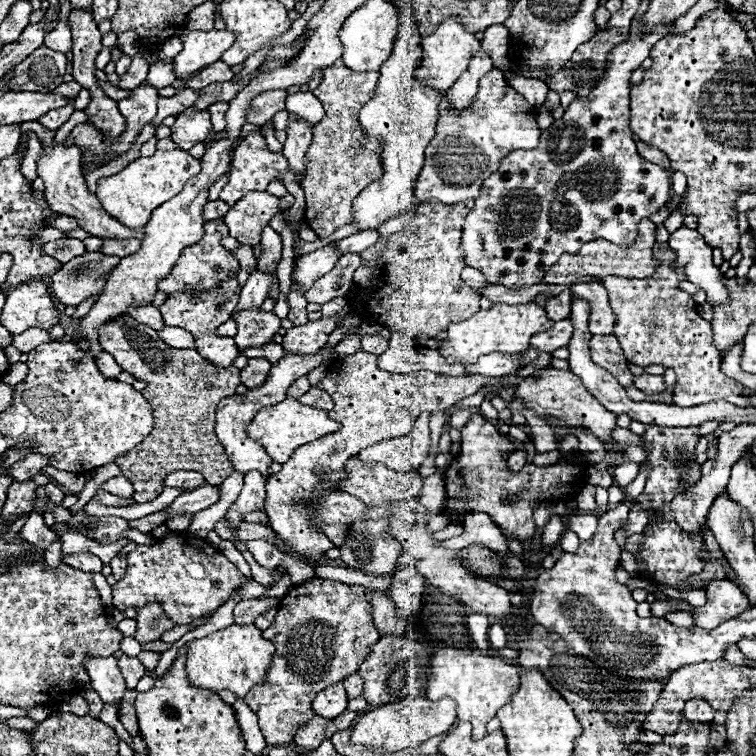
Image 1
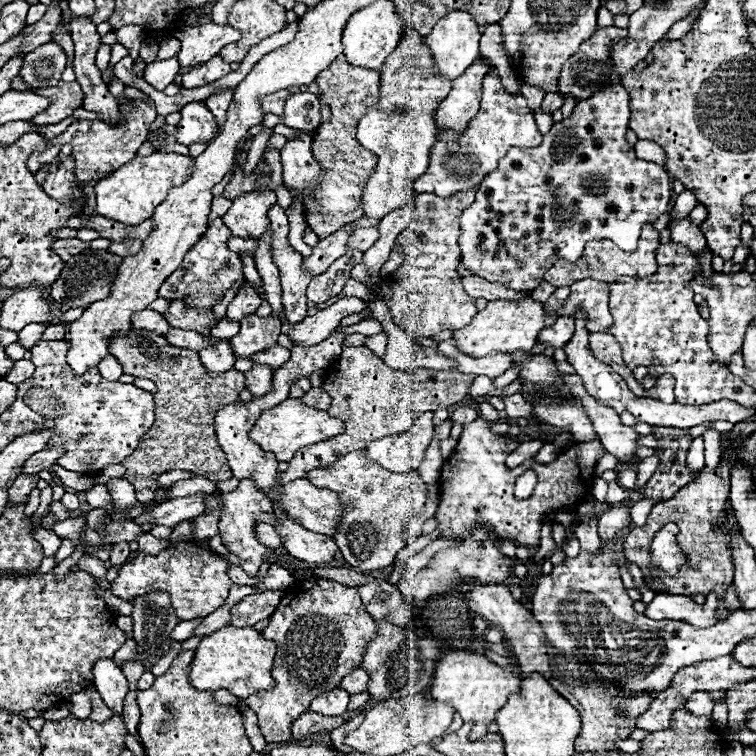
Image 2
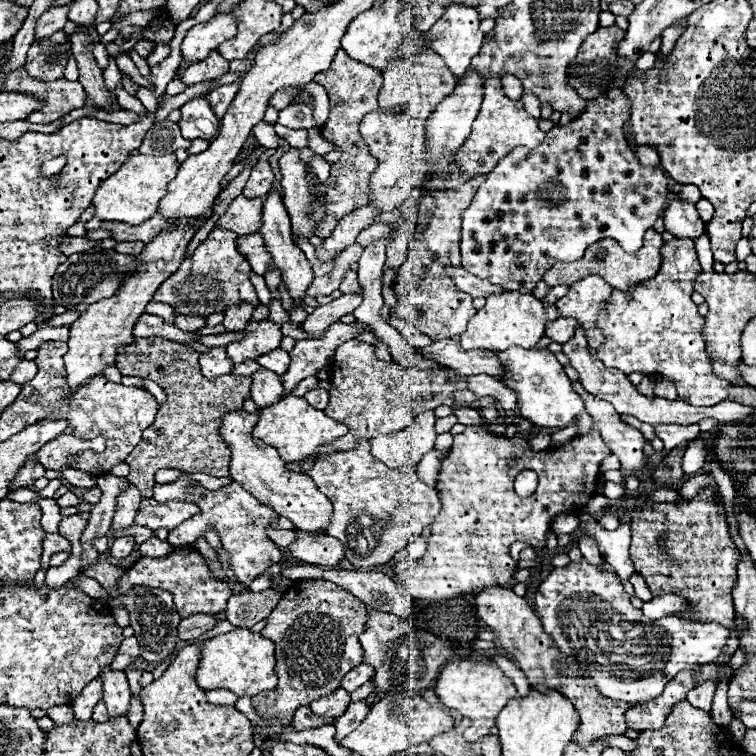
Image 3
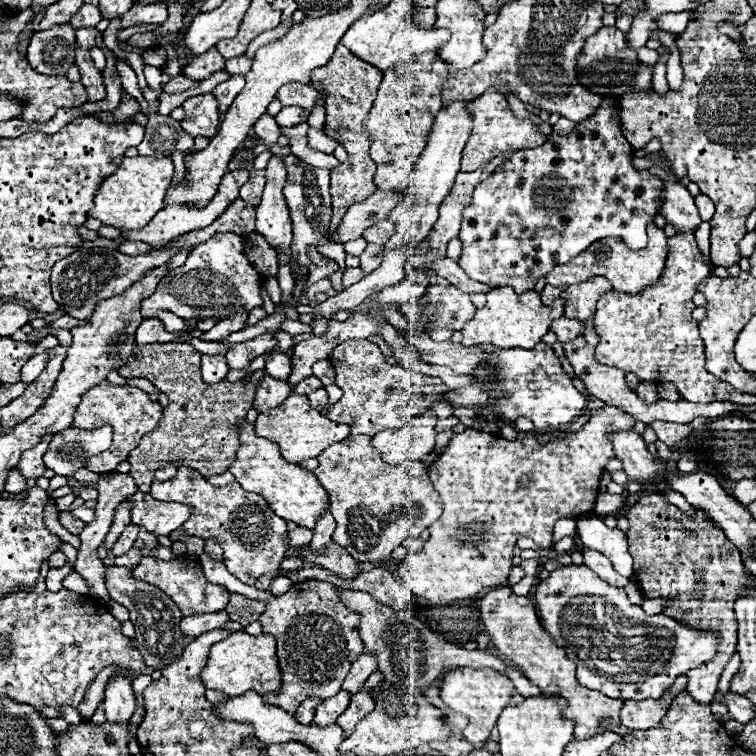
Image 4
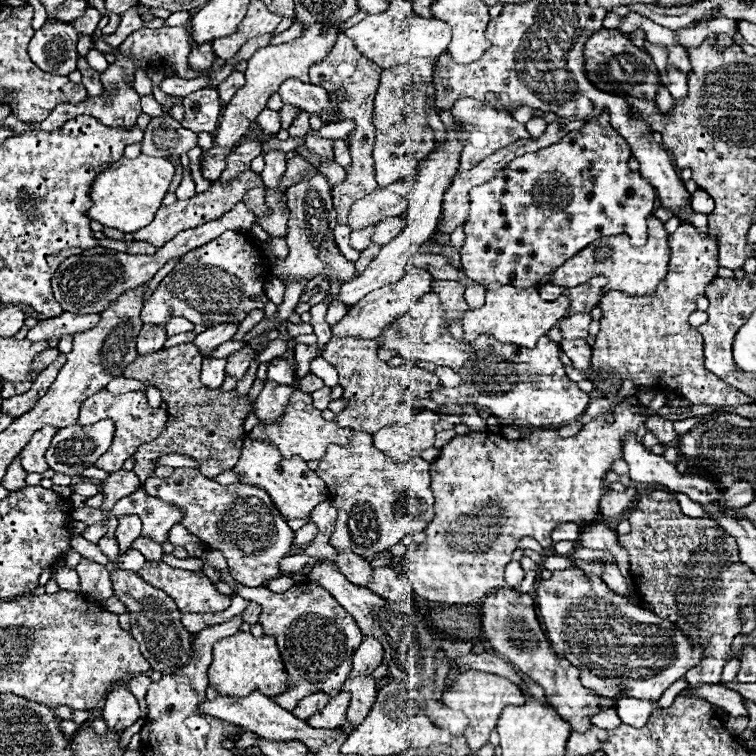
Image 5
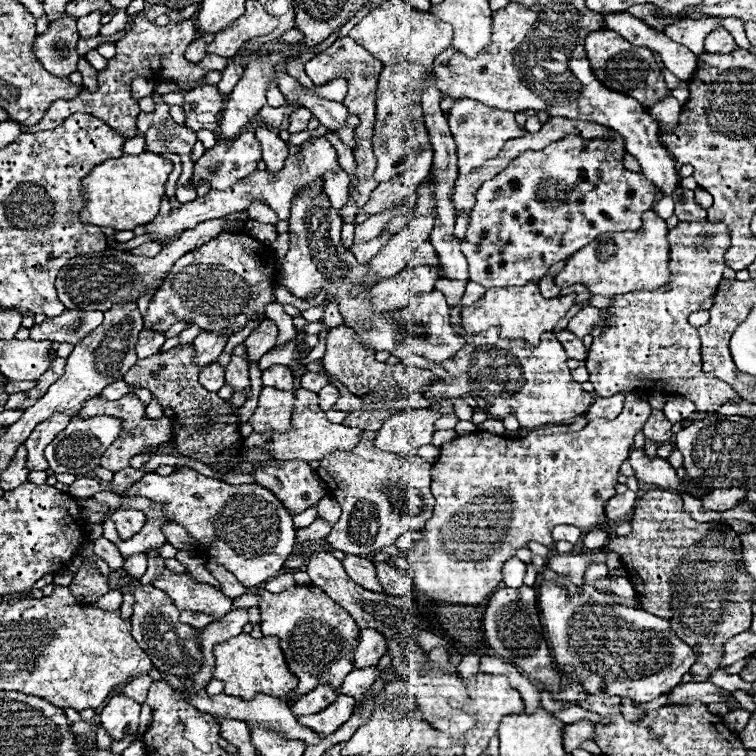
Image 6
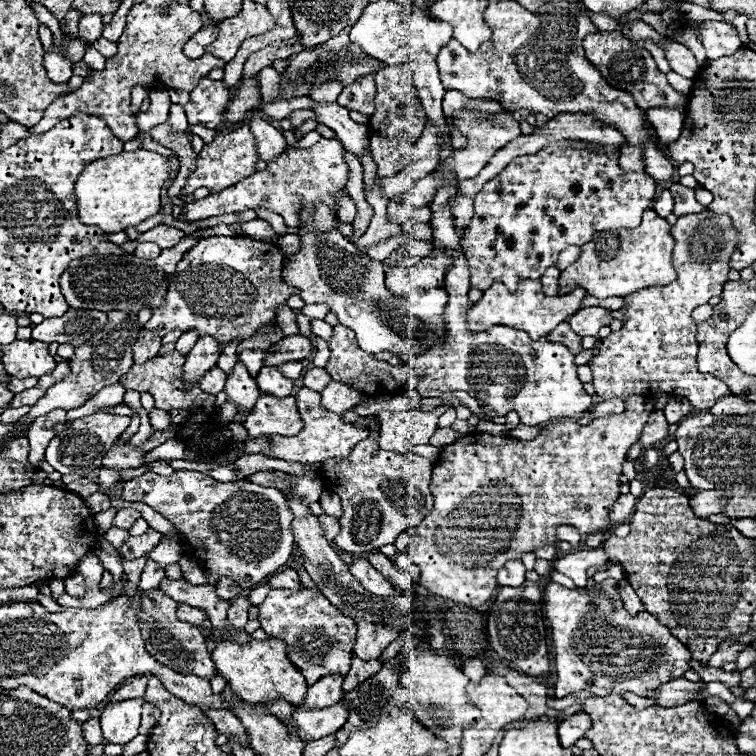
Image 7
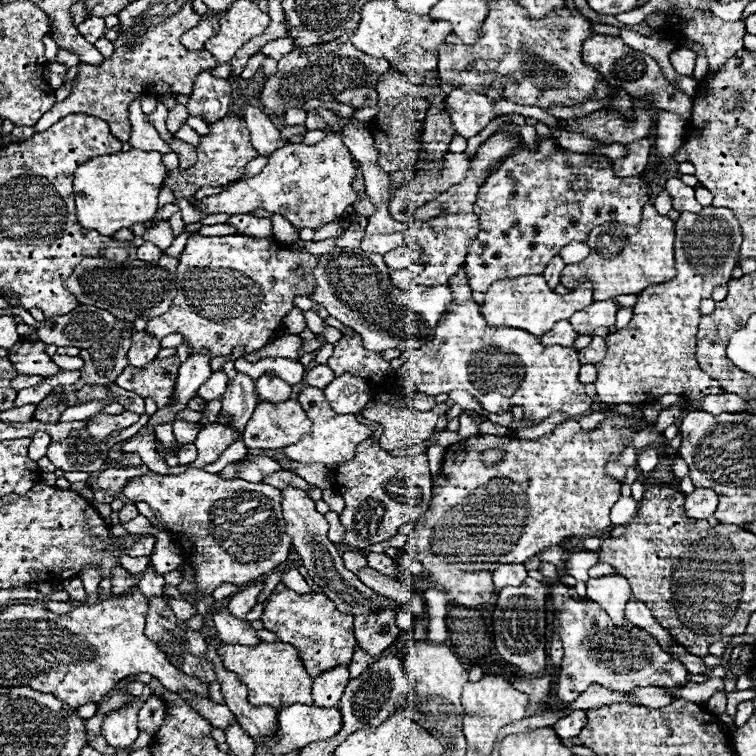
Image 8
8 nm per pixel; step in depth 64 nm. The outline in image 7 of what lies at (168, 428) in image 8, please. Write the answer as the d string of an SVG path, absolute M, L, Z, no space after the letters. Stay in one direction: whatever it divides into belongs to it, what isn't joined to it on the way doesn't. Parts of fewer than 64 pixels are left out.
M152 408L150 414L148 414L148 418L150 418L150 424L152 424L154 428L162 428L162 430L166 430L166 426L170 426L170 416L168 416L166 410Z

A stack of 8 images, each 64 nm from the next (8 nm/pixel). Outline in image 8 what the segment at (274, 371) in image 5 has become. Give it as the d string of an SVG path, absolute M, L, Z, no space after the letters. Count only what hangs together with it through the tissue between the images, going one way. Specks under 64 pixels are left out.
M266 372L256 380L256 392L258 392L258 400L284 402L290 398L292 386L288 382L284 382L282 378Z

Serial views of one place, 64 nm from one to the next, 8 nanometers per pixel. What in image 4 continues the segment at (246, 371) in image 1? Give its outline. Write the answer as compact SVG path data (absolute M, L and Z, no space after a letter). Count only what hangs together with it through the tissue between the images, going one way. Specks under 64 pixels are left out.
M264 374L260 384L256 386L256 398L254 408L258 412L268 412L276 406L280 406L290 396L290 386L286 382L280 382L278 378L272 378L270 374Z

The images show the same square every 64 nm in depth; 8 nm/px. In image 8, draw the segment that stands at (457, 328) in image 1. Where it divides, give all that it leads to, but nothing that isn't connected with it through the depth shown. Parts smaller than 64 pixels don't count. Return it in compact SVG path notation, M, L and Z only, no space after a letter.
M520 276L512 280L498 280L494 282L484 302L480 304L480 312L486 318L488 326L510 326L530 332L532 336L540 338L548 330L554 328L554 322L568 320L574 312L586 308L592 302L592 284L586 282L584 286L578 286L576 290L568 294L556 294L546 286L544 276Z

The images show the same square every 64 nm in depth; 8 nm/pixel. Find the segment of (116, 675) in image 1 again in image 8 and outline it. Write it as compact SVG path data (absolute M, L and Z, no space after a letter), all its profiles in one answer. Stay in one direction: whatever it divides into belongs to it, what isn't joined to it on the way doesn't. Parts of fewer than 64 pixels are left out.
M144 684L142 696L138 696L134 702L116 708L112 712L106 714L104 722L102 722L102 734L108 742L108 746L114 748L128 748L134 744L134 740L138 738L140 730L138 730L138 712L142 708L142 704L148 700L148 696L152 695L152 691L148 690L148 685Z

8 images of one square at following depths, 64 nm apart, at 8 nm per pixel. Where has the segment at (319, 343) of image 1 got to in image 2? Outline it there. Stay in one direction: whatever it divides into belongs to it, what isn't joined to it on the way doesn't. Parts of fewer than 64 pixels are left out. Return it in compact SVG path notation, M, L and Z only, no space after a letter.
M342 298L326 310L318 310L316 316L306 316L300 324L292 326L288 338L294 346L314 346L314 342L324 342L344 316L356 314L362 310L360 298Z

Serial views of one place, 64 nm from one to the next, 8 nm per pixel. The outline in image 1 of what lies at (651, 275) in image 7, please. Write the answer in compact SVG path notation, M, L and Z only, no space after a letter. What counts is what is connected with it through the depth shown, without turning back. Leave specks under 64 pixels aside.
M642 218L642 222L638 224L638 234L636 234L636 242L632 242L632 246L616 246L608 240L592 240L588 244L584 244L578 254L562 254L558 258L558 262L554 266L548 268L544 282L546 284L572 284L576 280L580 280L582 276L598 276L598 278L606 278L606 276L624 276L624 278L648 278L654 268L658 266L658 262L652 258L652 246L656 242L654 238L654 222L650 222L648 218Z

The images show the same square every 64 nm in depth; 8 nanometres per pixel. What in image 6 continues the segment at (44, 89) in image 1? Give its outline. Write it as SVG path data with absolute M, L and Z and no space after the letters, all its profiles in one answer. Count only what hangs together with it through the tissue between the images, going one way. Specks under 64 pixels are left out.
M60 18L52 20L48 30L44 34L38 34L34 40L34 56L40 60L40 64L52 74L66 78L72 72L76 72L78 52L76 42L80 40L76 32L76 20L74 18Z

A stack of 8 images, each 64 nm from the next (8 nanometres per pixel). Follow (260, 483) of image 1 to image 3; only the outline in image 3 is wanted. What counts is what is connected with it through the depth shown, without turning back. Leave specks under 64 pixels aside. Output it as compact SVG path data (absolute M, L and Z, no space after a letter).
M184 474L182 478L178 478L172 484L156 484L154 486L154 498L160 502L188 500L188 502L196 502L200 506L200 514L188 518L188 522L182 522L180 526L176 526L176 530L170 530L168 542L172 546L196 542L198 538L204 536L204 530L208 528L208 524L212 524L216 528L216 532L220 534L222 546L230 554L232 570L236 572L236 576L242 584L250 584L260 572L264 572L270 566L280 562L280 556L282 556L280 548L266 536L266 528L270 528L270 520L278 516L270 506L264 506L258 498L254 498L238 482L232 482L214 492L204 490L202 486L196 486L192 492L186 492L188 484L190 484L190 474Z

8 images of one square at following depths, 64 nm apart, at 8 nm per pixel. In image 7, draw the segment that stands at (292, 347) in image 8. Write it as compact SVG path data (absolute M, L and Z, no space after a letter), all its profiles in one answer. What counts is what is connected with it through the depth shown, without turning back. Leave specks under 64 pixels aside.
M244 350L238 354L238 360L244 362L244 366L248 368L248 372L252 378L258 376L258 372L262 368L262 360L264 360L266 352L252 352L252 350Z

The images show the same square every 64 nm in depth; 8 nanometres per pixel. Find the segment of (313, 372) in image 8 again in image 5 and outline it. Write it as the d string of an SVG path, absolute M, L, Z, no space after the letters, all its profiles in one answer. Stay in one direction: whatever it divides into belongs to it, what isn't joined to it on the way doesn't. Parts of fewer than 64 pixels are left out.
M308 374L308 378L302 378L302 380L298 382L298 388L304 390L304 392L308 392L308 394L312 394L314 390L318 390L318 388L322 388L322 386L324 386L324 382L322 382L318 376L314 376L314 374Z

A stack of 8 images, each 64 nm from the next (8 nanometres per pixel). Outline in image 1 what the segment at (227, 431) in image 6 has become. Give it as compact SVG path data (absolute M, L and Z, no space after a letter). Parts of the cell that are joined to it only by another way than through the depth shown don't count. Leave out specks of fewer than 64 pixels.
M124 314L124 318L114 318L112 322L108 322L108 326L100 328L100 346L104 346L104 350L116 358L122 370L130 372L136 380L146 382L146 388L142 390L142 394L148 398L152 406L152 418L154 418L152 432L128 454L122 454L120 458L116 458L116 464L120 466L122 476L126 476L134 484L134 502L150 502L158 498L160 492L164 490L166 476L178 470L200 472L206 478L206 482L212 486L222 484L230 476L234 466L224 446L216 438L214 410L222 398L236 394L236 386L240 384L240 370L234 366L228 366L224 370L216 366L208 366L208 362L204 362L204 358L200 358L200 354L194 348L168 346L166 342L158 338L156 330L132 320L128 314Z

